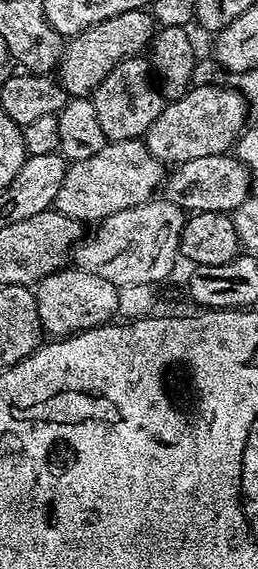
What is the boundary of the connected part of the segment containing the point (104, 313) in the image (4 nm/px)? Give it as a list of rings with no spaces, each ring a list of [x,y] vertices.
[[[75,268],[56,270],[36,283],[34,293],[40,325],[48,336],[80,334],[83,330],[109,325],[117,317],[117,287],[110,280],[102,280],[102,276],[94,276],[94,272]]]

